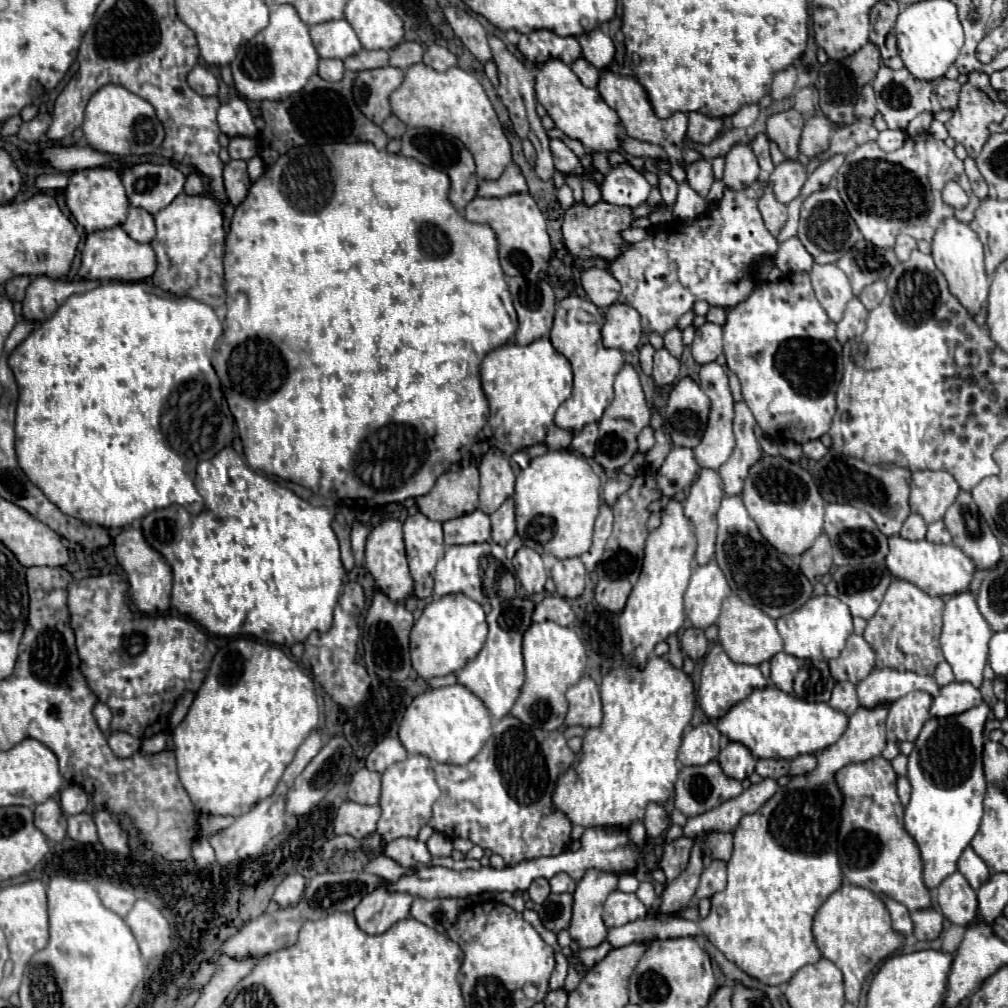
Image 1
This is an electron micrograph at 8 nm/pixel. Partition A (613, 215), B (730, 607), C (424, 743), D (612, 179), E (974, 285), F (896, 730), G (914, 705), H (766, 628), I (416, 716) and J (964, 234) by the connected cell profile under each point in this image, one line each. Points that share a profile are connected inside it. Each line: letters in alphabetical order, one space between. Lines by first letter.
A
B H
C I
D
E J
F G

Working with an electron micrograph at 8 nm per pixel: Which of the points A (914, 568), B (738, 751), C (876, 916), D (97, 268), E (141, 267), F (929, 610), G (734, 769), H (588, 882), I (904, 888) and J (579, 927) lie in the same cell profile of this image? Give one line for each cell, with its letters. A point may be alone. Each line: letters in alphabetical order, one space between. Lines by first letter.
A
B G
C
D E
F
H J
I

